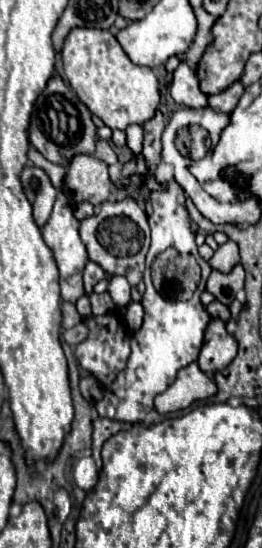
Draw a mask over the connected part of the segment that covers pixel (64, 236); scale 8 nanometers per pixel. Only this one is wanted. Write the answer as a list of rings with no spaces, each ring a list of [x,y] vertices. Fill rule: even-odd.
[[[58,192],[58,198],[56,198],[54,210],[52,210],[52,216],[50,216],[48,224],[42,228],[42,238],[48,244],[48,248],[52,250],[54,260],[56,260],[56,266],[60,270],[62,300],[68,300],[68,302],[76,304],[76,300],[86,294],[84,292],[84,284],[82,284],[82,272],[84,272],[84,266],[88,262],[88,254],[86,254],[86,248],[84,248],[84,244],[82,244],[82,240],[78,236],[78,220],[74,218],[72,210],[74,210],[72,200],[64,192]]]

